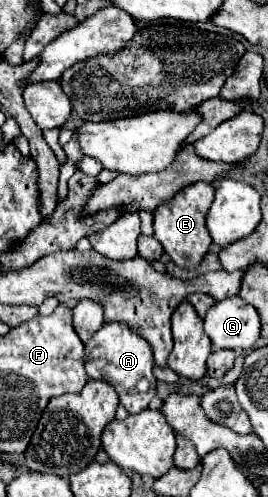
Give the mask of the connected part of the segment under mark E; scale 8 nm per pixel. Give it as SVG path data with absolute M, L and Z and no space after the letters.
M202 181L180 189L180 193L172 197L172 201L164 201L164 205L160 205L160 209L154 209L152 213L156 239L162 243L170 259L182 269L196 269L196 265L200 265L204 253L208 253L212 245L212 237L206 229L206 213L212 201L214 201L214 185Z

